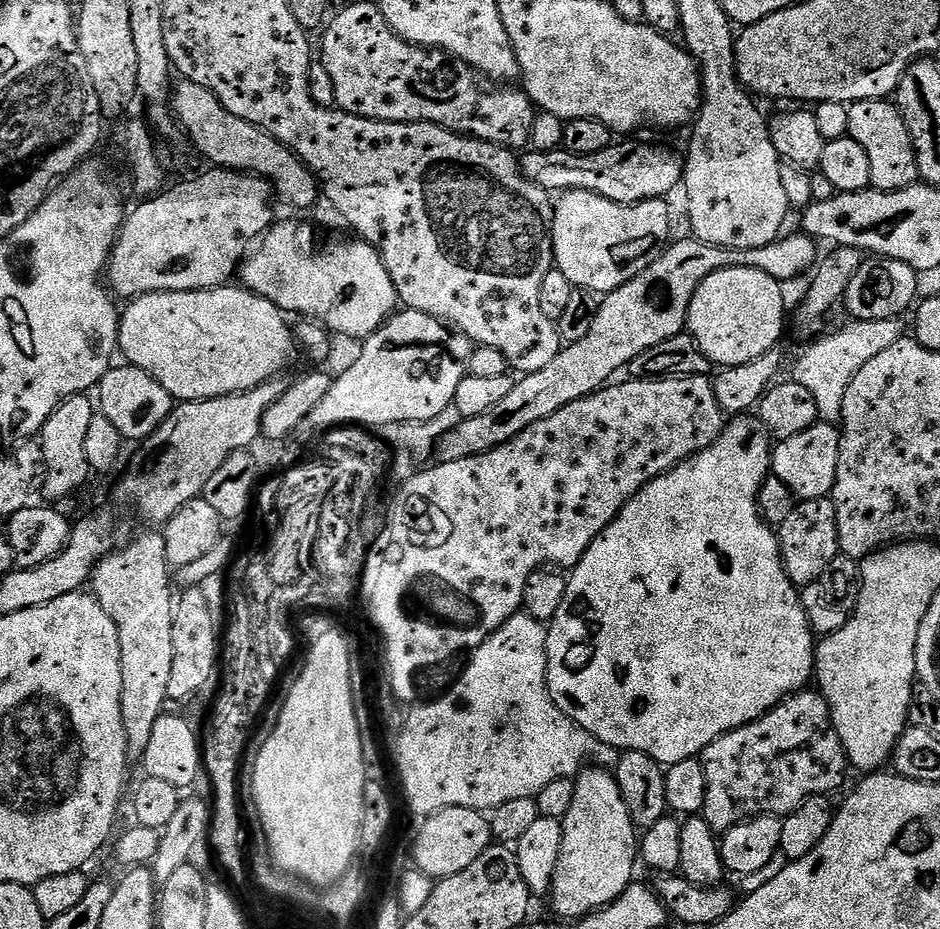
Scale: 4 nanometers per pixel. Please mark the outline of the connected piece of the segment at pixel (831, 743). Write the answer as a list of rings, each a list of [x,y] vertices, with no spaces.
[[[801,690],[788,699],[777,704],[775,708],[771,708],[764,716],[741,728],[735,728],[734,731],[728,732],[722,738],[718,738],[714,742],[710,742],[710,746],[706,746],[706,750],[700,753],[698,759],[704,763],[706,770],[706,802],[704,803],[704,811],[702,813],[705,822],[712,827],[713,832],[723,834],[731,830],[735,824],[741,824],[743,820],[751,820],[753,816],[779,816],[781,818],[790,815],[794,810],[798,810],[798,806],[802,806],[802,802],[806,802],[812,796],[828,796],[832,794],[835,788],[840,788],[844,784],[844,775],[850,772],[848,756],[844,752],[842,742],[838,738],[838,730],[834,730],[834,722],[830,714],[830,706],[819,691]]]

